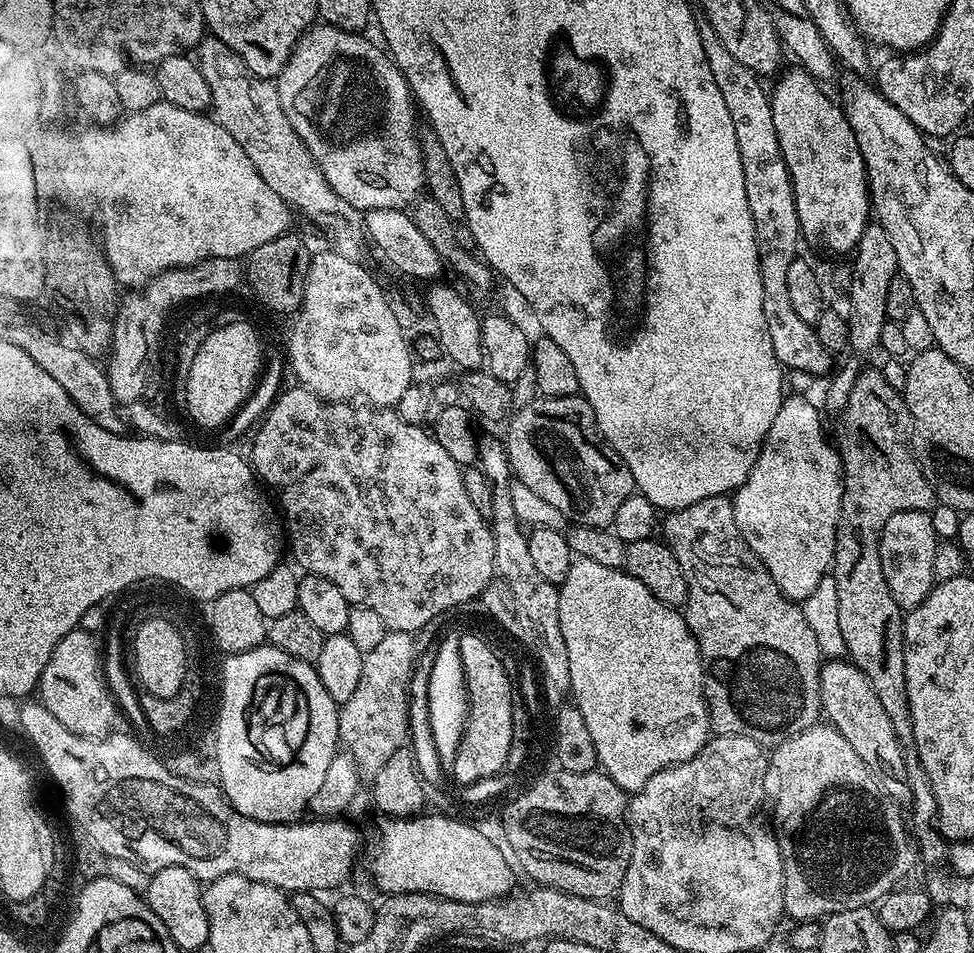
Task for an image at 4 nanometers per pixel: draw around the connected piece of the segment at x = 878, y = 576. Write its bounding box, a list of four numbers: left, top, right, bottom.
[830,367,949,864]

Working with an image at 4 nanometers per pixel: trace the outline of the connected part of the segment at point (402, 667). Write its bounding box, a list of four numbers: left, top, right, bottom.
[339,631,418,777]

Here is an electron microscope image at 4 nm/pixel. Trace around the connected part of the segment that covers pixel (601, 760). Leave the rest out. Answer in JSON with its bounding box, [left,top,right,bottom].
[558,559,710,793]

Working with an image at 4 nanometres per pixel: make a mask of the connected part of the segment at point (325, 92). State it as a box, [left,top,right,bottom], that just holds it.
[274,22,426,213]

